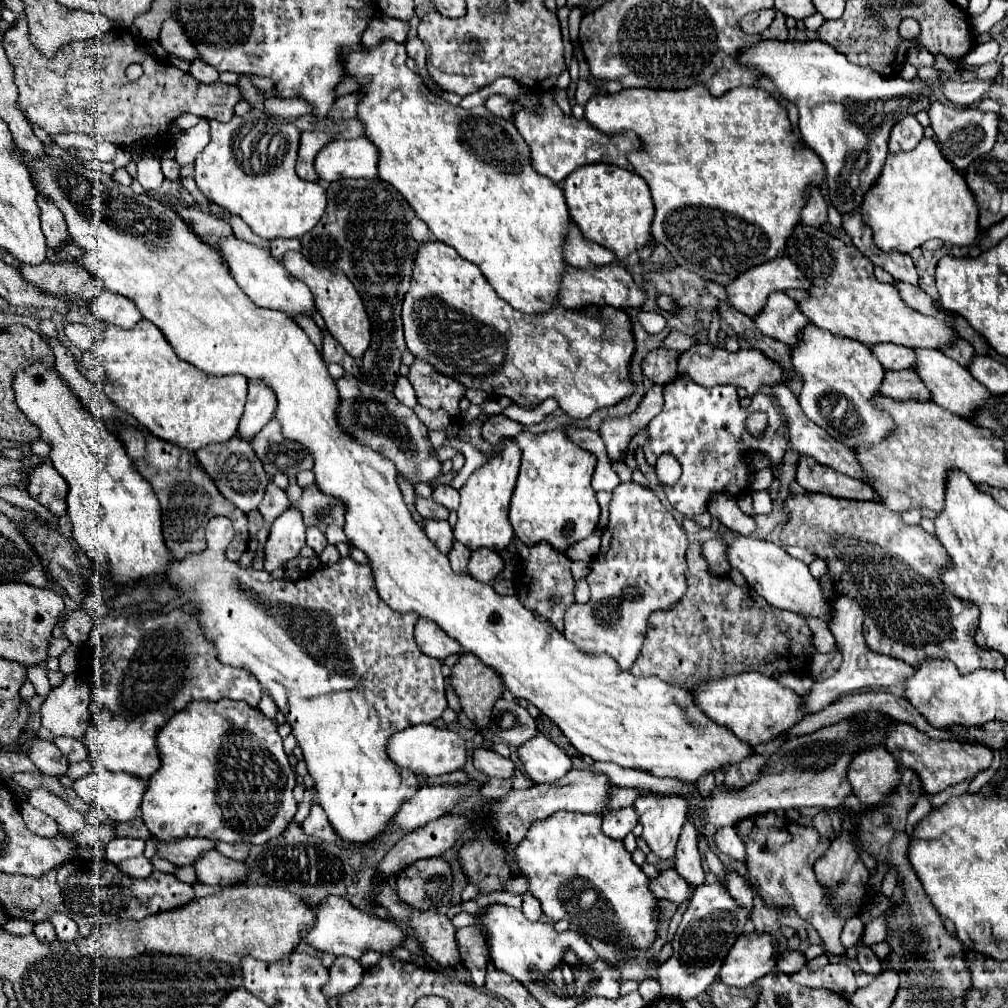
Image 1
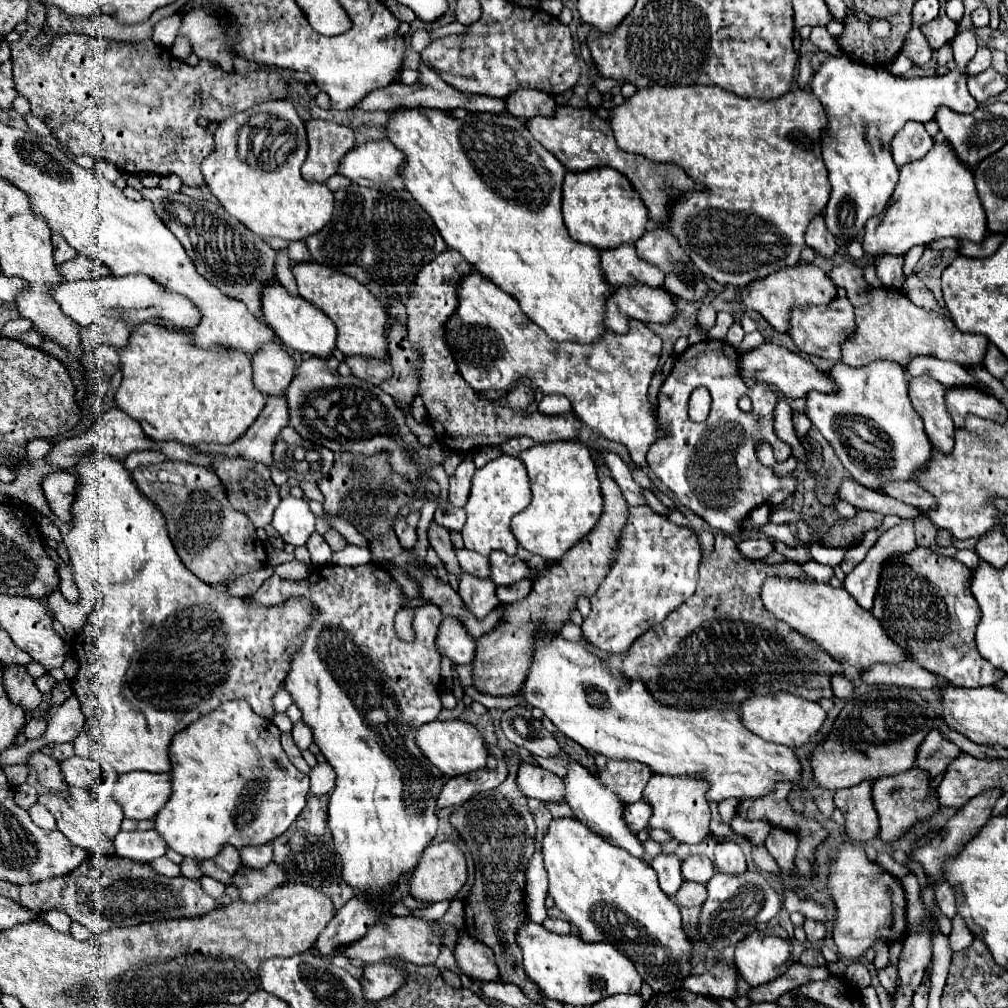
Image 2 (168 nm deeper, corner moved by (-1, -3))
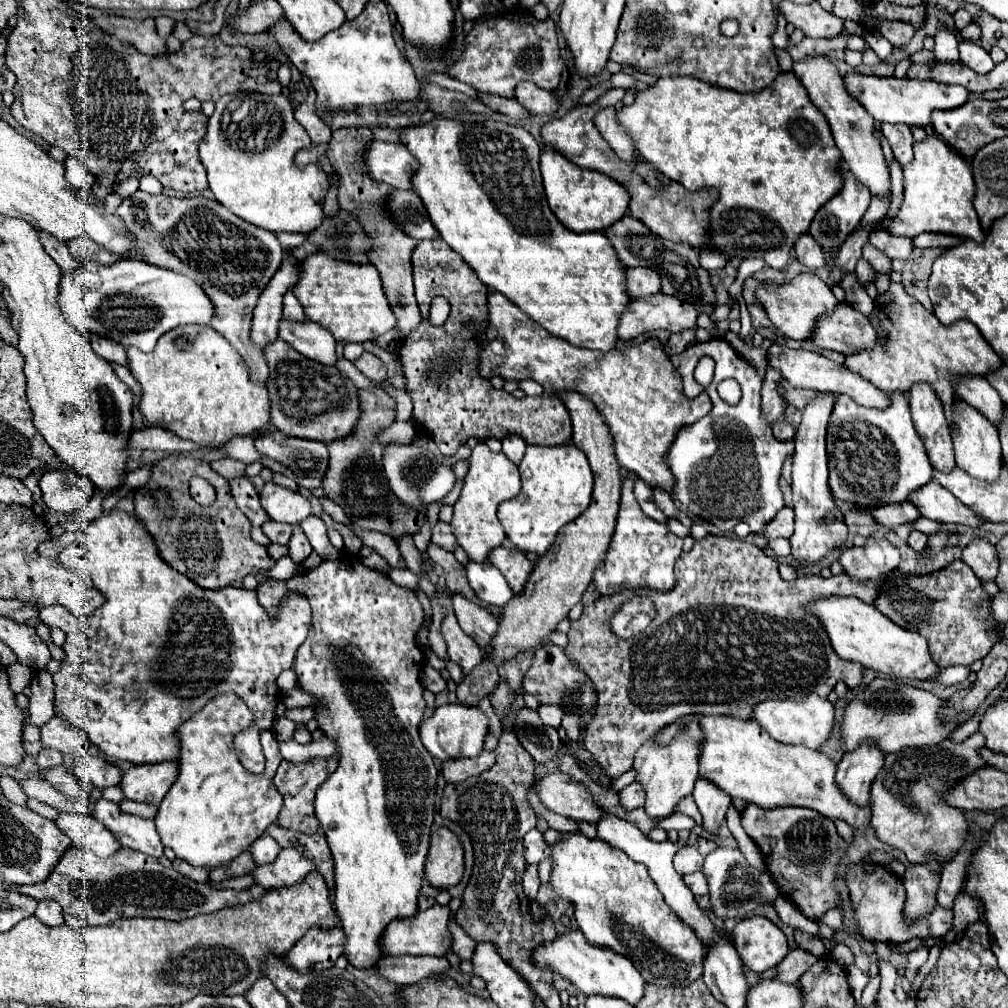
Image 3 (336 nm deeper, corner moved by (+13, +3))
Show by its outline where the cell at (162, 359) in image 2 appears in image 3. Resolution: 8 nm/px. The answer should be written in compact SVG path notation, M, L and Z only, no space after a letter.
M180 325L164 333L160 337L160 347L156 347L152 353L142 353L136 347L128 347L126 353L130 371L144 389L140 411L150 425L168 429L178 437L190 439L208 449L222 447L232 437L252 437L272 431L270 397L266 385L250 379L250 367L246 361L240 357L240 353L236 353L236 349L232 349L232 345L228 345L226 337L210 325Z

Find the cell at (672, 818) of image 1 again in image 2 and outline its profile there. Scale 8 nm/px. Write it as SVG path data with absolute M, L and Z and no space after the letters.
M654 775L644 789L644 801L652 807L650 829L664 829L678 843L700 843L708 835L710 825L710 809L704 797L706 785L702 781L690 779L674 779L668 775Z

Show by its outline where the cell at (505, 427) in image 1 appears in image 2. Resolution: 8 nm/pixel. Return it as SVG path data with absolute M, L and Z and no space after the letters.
M512 437L512 439L506 439L502 445L500 445L500 449L502 449L502 453L504 455L520 455L520 451L524 451L526 447L532 447L534 445L534 439L530 439L530 437Z

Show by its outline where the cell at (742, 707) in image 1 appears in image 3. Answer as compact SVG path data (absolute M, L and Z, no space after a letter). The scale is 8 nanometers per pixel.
M806 695L802 699L764 701L756 705L754 719L768 731L776 741L786 745L804 745L808 749L820 749L834 729L834 705L818 695Z

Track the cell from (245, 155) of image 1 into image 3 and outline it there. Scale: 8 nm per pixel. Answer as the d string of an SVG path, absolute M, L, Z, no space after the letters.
M248 93L234 95L230 99L228 95L224 95L220 97L220 101L216 101L216 111L208 119L206 137L200 143L200 159L206 167L208 185L216 201L228 207L234 215L242 217L244 221L252 221L252 225L258 225L272 233L286 231L306 235L322 223L322 203L328 191L328 175L318 163L308 163L306 167L298 167L294 163L296 153L306 147L310 147L310 137L304 131L304 127L294 119L294 109L282 93Z

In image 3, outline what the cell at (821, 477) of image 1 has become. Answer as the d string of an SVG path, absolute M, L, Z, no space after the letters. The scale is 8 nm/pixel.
M910 501L896 503L896 505L884 505L880 509L870 509L870 513L878 519L880 525L884 525L888 529L896 529L900 525L914 523L914 521L918 521L922 517L920 511L916 509L916 505L910 503Z

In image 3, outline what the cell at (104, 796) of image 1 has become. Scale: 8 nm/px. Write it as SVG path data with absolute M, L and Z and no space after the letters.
M178 761L136 765L124 771L120 787L126 799L158 805L174 785L176 777L178 777Z

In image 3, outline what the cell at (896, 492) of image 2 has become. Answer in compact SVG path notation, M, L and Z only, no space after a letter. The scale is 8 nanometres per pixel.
M932 479L920 493L912 493L912 503L920 509L920 513L928 519L936 519L942 523L960 523L968 527L982 527L986 521L968 509L960 499L956 499L948 489L944 489L936 479Z

